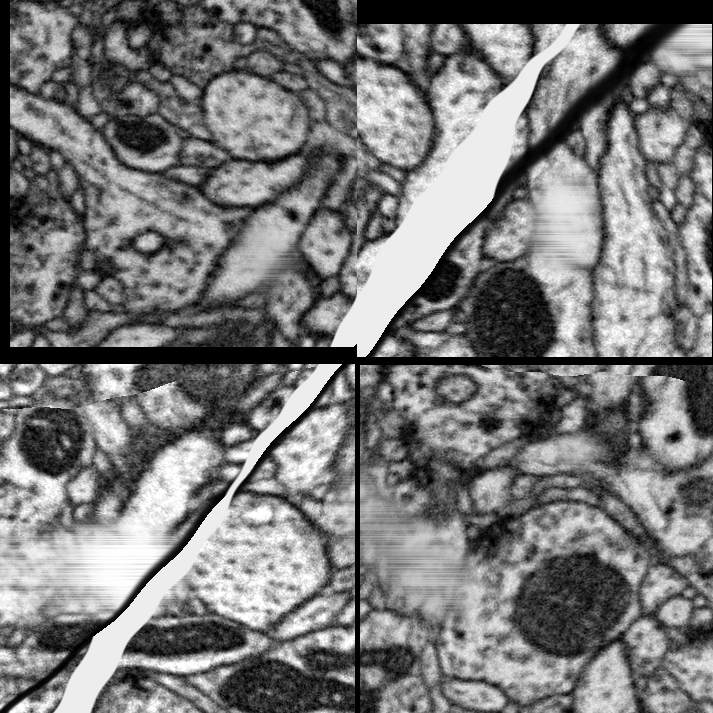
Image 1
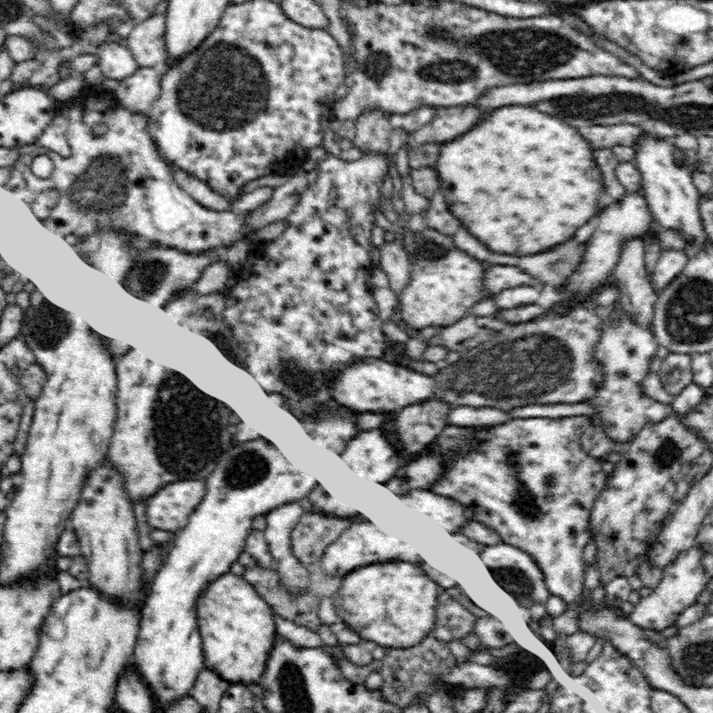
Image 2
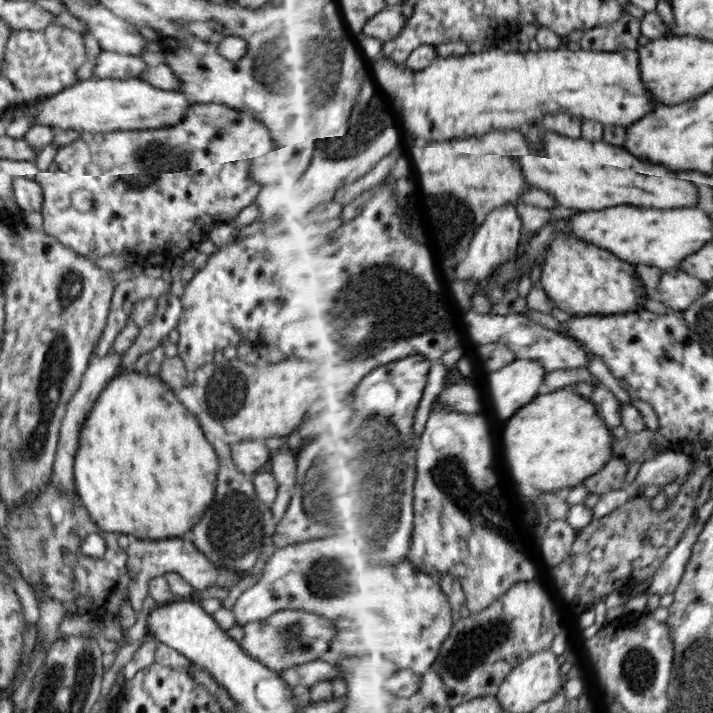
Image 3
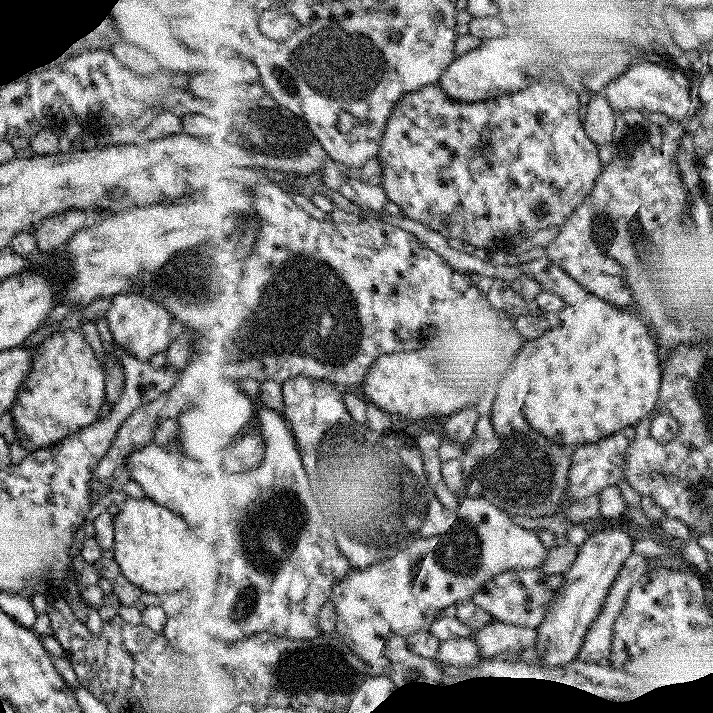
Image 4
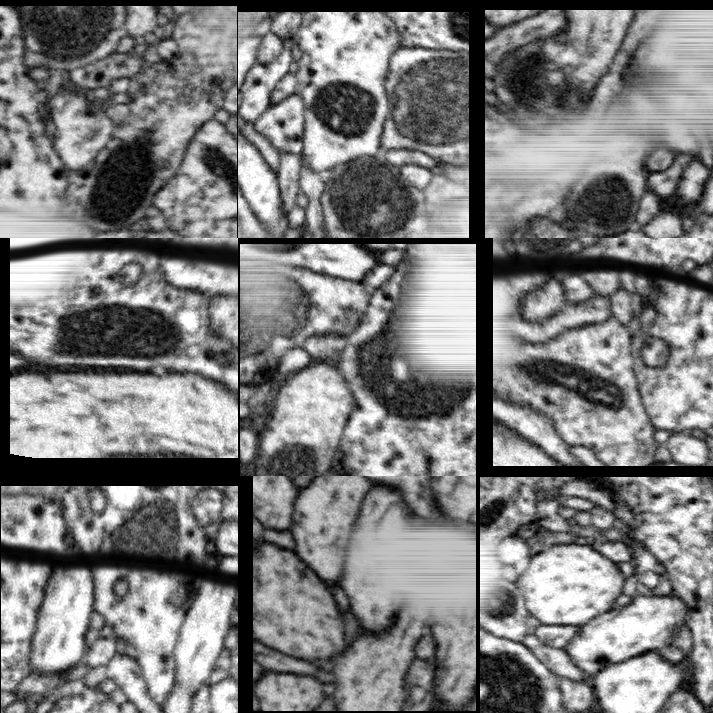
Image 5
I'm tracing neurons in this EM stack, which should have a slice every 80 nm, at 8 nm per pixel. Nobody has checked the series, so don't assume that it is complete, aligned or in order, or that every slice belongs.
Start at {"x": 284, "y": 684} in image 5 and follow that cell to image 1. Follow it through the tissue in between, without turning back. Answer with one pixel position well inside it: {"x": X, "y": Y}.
{"x": 509, "y": 238}

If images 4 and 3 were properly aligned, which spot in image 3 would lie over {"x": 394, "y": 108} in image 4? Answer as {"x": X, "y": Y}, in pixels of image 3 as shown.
{"x": 261, "y": 118}

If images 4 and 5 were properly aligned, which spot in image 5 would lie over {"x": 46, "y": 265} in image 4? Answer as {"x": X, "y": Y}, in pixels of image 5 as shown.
{"x": 392, "y": 659}

